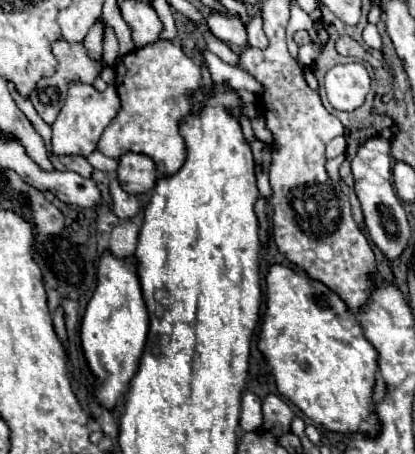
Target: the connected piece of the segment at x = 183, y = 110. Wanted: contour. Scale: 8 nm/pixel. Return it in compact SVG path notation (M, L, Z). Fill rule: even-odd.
M170 41L150 43L130 51L116 65L116 91L122 107L114 121L104 129L98 149L114 159L128 151L144 153L154 159L160 175L176 173L186 159L186 143L178 133L178 125L190 109L198 109L202 101L200 85L200 67L182 51L182 47ZM188 91L194 91L194 97L188 97Z

